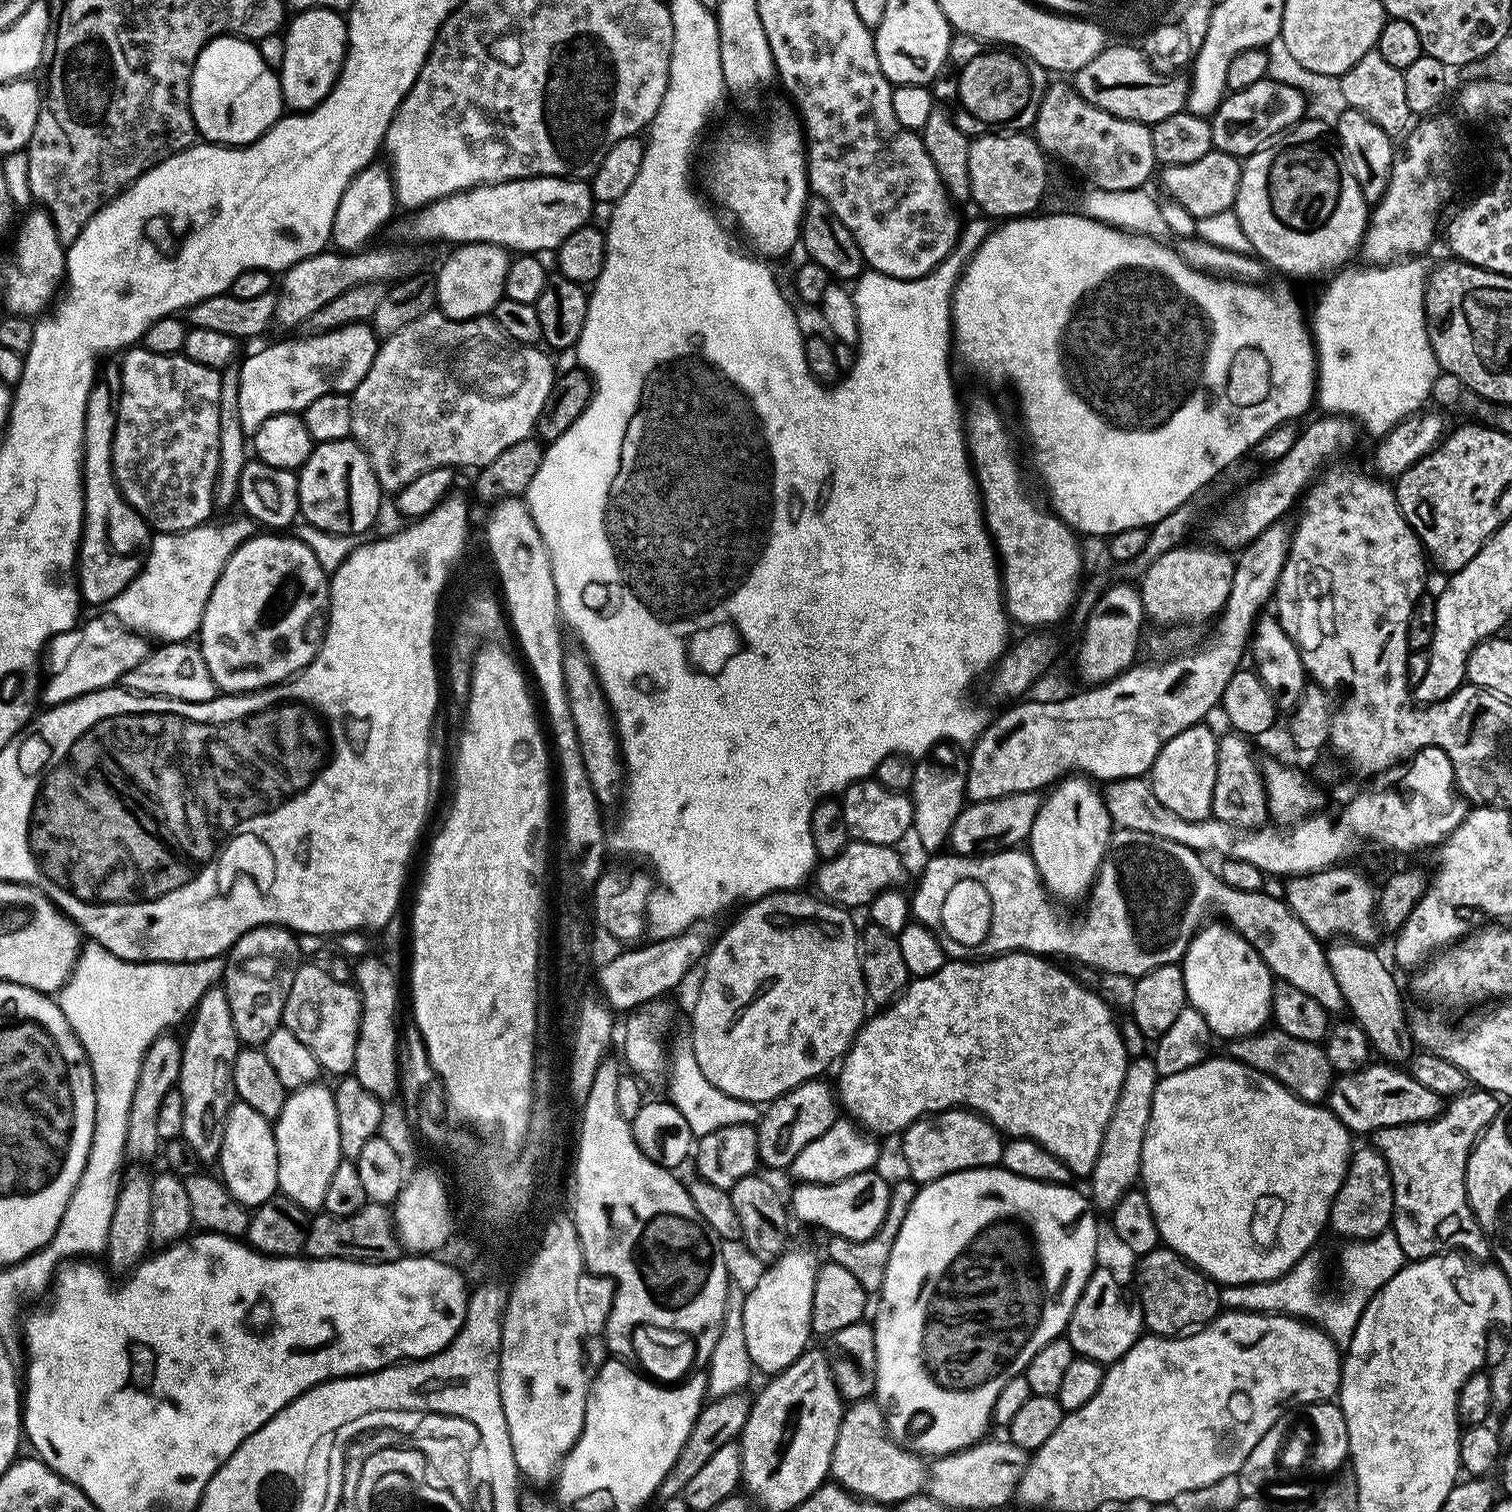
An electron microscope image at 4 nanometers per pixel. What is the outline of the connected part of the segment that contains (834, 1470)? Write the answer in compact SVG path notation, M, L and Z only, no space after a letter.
M875 1399L854 1400L845 1407L844 1417L838 1426L838 1442L834 1442L828 1467L831 1479L840 1487L877 1506L895 1506L925 1491L928 1470L929 1465L917 1453L909 1452L888 1435L884 1409Z

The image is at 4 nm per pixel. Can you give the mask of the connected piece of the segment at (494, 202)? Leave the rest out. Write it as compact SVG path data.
M531 176L528 180L511 180L505 184L484 184L480 188L470 188L466 192L456 192L434 201L424 208L411 213L412 221L408 232L420 240L449 240L449 245L496 244L516 254L551 253L559 248L574 230L585 227L592 216L594 197L591 187L583 180L561 178L559 176Z

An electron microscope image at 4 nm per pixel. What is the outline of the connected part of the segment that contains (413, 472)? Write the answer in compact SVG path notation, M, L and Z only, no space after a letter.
M439 310L428 312L387 337L377 347L366 378L350 393L351 439L368 455L381 489L395 494L406 482L414 482L418 474L435 468L479 470L494 462L506 446L529 439L554 381L549 353L540 350L510 339L491 318L451 320Z

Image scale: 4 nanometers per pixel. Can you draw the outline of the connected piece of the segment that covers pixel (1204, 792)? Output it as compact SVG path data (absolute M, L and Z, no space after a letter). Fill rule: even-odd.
M1201 722L1182 730L1170 742L1162 746L1158 758L1152 764L1150 783L1158 802L1166 806L1166 810L1174 810L1178 818L1187 820L1207 820L1212 816L1212 799L1214 798L1214 774L1216 773L1216 759L1218 758L1218 746L1216 745L1217 733L1212 733L1207 728L1207 723Z

